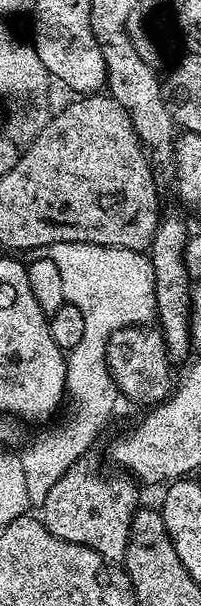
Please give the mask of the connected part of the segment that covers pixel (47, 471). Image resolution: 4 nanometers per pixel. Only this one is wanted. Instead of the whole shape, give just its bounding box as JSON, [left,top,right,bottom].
[19,242,157,507]

